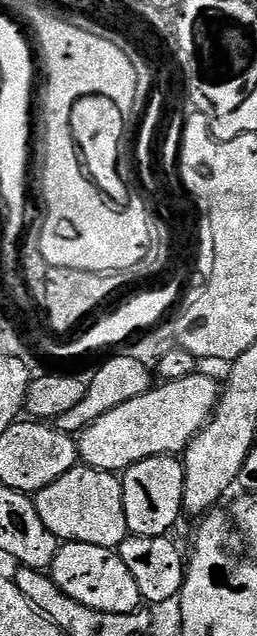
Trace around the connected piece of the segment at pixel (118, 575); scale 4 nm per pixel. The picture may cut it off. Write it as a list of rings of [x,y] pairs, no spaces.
[[[64,542],[54,556],[50,577],[59,590],[78,600],[78,604],[86,604],[86,608],[98,608],[98,612],[119,614],[129,614],[141,609],[142,599],[138,592],[138,584],[134,584],[130,568],[122,564],[115,549],[107,550],[98,544],[85,542]]]

